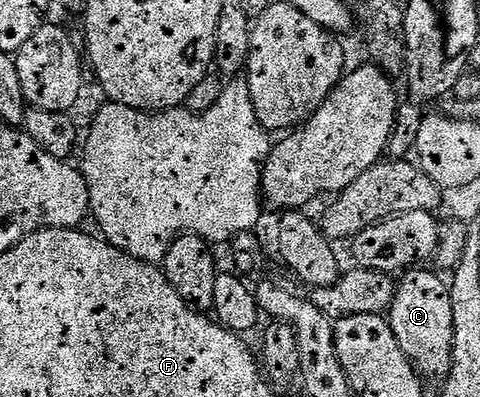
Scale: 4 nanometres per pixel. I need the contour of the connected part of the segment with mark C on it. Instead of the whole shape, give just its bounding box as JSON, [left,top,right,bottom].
[386,267,454,378]

